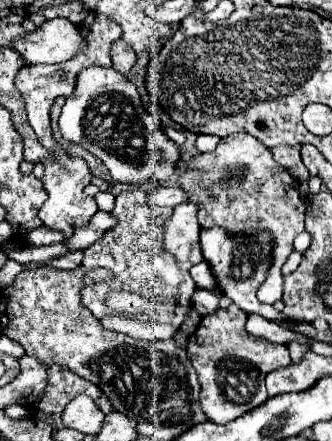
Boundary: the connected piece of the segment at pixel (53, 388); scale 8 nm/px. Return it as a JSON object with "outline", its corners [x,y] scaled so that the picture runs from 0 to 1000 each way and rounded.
{"outline":[[[157,825],[145,834],[145,853],[151,853],[151,875],[114,907],[114,930],[127,939],[181,939],[199,925],[199,916],[235,893],[265,893],[313,939],[331,939],[343,930],[331,907],[277,866],[253,862],[247,853],[199,834],[181,834],[175,825]]]}

